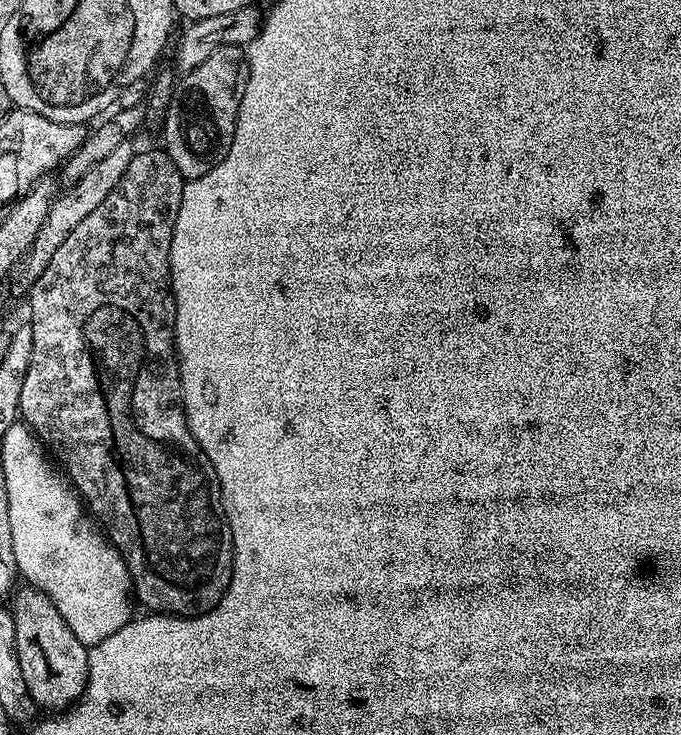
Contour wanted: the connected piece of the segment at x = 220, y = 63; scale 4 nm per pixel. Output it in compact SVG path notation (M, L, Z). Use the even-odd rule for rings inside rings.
M222 45L212 51L200 66L179 79L162 118L162 148L188 180L214 170L214 166L218 166L218 162L226 158L230 142L234 142L237 114L248 78L249 66L245 49L242 46Z

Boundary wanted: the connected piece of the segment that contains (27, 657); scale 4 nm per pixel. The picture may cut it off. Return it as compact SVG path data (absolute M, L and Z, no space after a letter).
M20 586L10 599L18 666L22 666L22 678L26 678L32 700L41 709L48 708L44 710L67 709L79 700L88 685L88 648L74 638L74 630L66 626L66 618L58 614L58 606L42 589Z

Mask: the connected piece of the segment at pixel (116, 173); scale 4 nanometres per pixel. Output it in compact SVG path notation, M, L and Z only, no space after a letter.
M124 141L101 162L96 162L88 172L79 177L77 182L67 187L68 190L64 194L60 195L59 193L53 199L52 206L44 219L43 228L38 232L38 238L32 243L32 247L29 248L28 255L24 259L24 267L26 266L26 270L30 274L29 277L35 278L40 275L49 264L50 258L54 256L54 252L65 241L66 234L70 230L74 230L74 227L78 226L83 218L86 218L111 194L114 186L121 180L122 174L125 173L127 166L135 156L135 149L131 148L131 145L129 141Z

